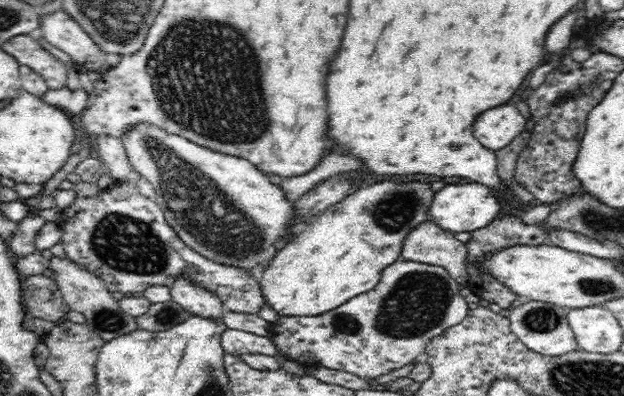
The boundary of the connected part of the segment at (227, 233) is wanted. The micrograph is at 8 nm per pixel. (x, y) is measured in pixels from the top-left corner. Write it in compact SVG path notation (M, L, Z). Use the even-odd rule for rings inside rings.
M152 124L138 125L121 140L135 174L146 177L153 185L154 200L164 212L168 226L184 244L206 259L251 274L257 265L270 263L276 252L290 243L305 226L299 221L301 215L297 213L295 202L289 201L282 188L247 159L212 151Z

